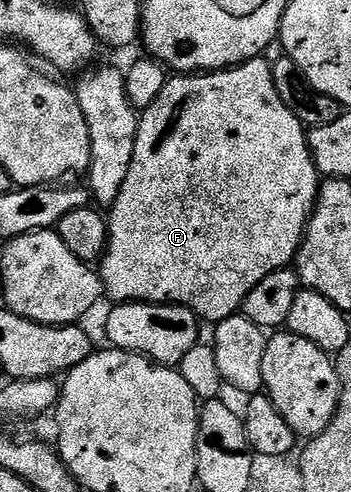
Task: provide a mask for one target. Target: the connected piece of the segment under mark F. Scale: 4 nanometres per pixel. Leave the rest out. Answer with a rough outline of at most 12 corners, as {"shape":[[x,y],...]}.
{"shape":[[271,61],[171,75],[109,209],[111,301],[217,326],[318,201]]}

